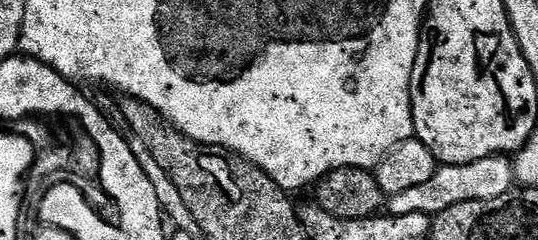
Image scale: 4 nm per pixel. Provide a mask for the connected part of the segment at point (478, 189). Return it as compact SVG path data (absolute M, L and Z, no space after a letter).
M507 156L487 157L465 165L440 165L433 178L419 187L410 187L407 191L393 193L387 198L386 209L393 217L402 215L418 215L427 213L435 215L446 211L446 207L454 207L467 201L482 199L498 199L498 195L506 195L514 188L516 181L513 162Z

